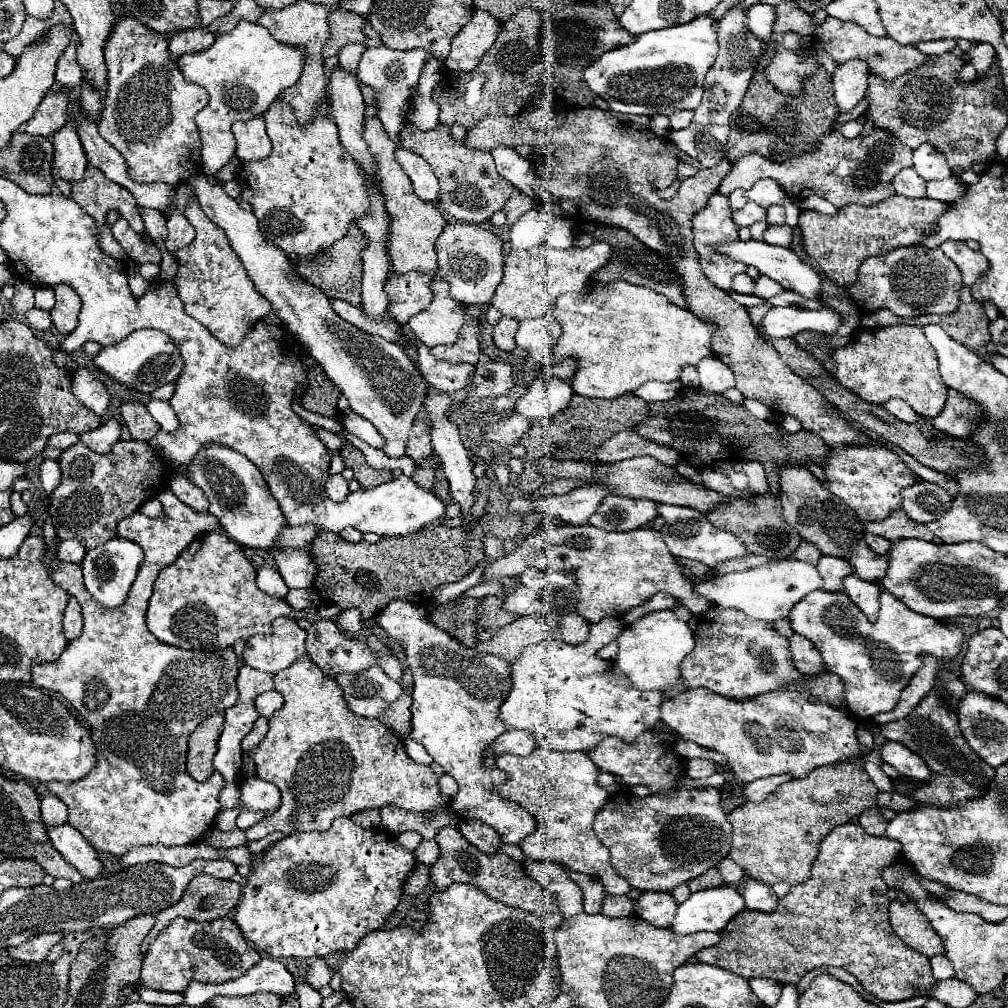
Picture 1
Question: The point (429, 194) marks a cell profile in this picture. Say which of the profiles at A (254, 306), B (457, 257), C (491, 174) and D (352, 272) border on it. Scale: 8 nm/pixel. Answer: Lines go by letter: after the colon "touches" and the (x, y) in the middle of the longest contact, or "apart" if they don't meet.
A: apart
B: apart
C: touches (428, 165)
D: apart

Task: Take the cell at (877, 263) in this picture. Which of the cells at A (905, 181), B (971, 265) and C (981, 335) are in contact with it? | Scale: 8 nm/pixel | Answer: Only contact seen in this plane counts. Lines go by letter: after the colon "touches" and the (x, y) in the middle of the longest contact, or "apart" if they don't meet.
A: apart
B: touches (953, 262)
C: touches (935, 313)

